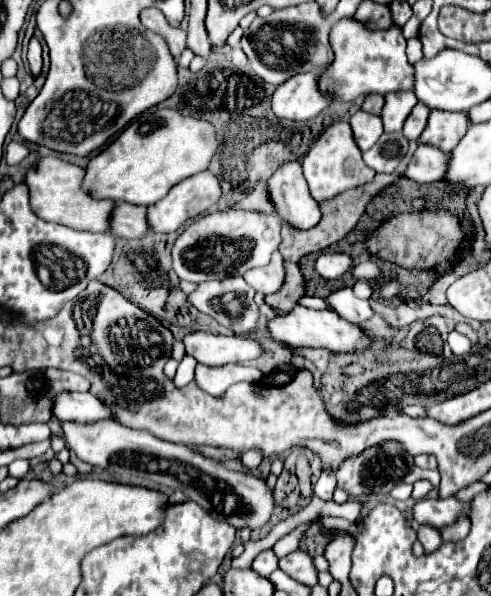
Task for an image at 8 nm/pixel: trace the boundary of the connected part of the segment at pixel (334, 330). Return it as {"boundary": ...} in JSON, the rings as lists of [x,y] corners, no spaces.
{"boundary":[[[297,305],[287,315],[275,317],[273,321],[269,321],[269,331],[271,331],[273,339],[277,339],[281,343],[287,343],[291,347],[323,347],[323,349],[329,349],[333,353],[361,355],[367,349],[371,349],[373,343],[375,343],[371,333],[367,333],[357,323],[351,323],[351,321],[335,315],[335,311],[331,311],[331,309],[315,311],[315,309],[307,309],[307,307],[301,307],[301,305]]]}

